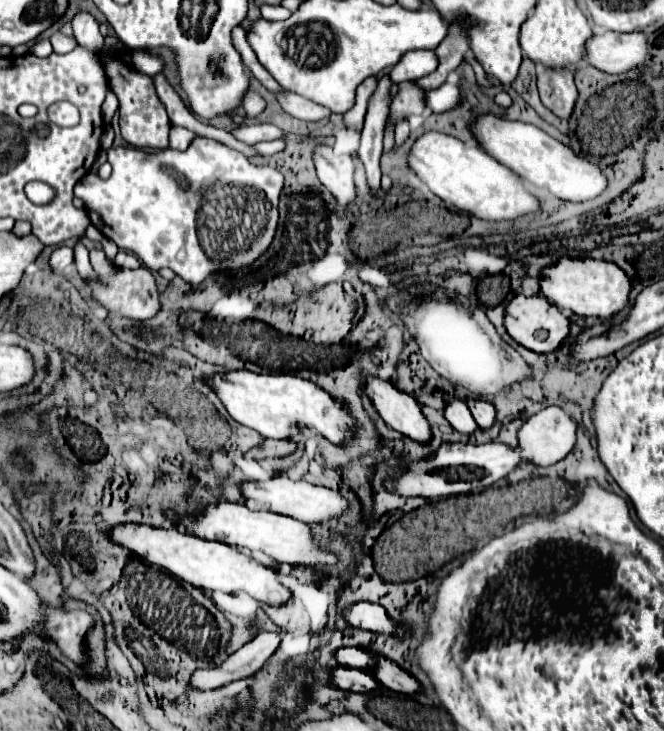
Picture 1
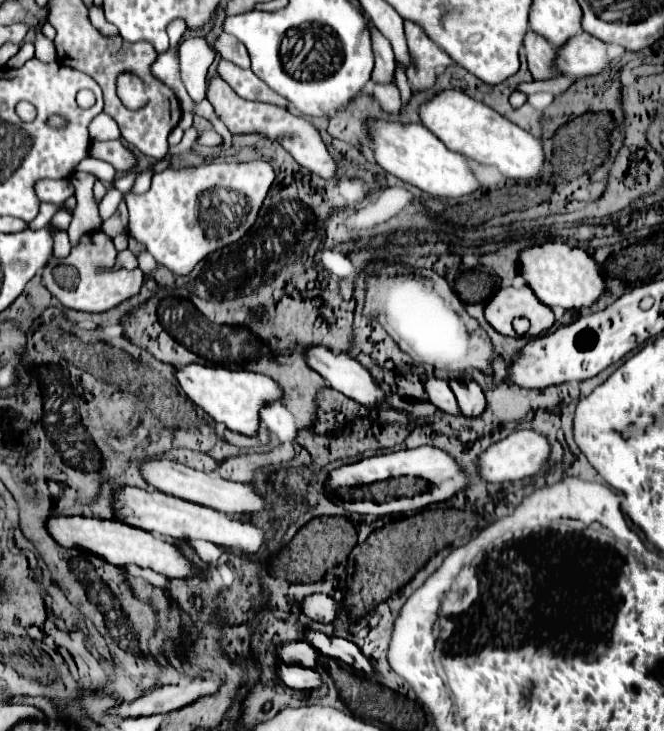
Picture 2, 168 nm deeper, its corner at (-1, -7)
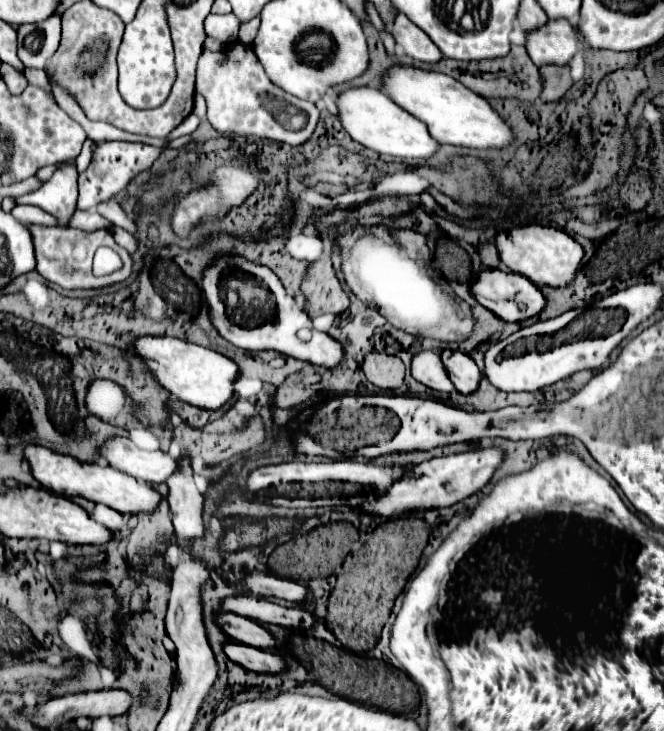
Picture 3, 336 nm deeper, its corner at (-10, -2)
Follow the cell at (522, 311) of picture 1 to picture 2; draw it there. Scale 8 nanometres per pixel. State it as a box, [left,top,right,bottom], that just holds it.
[485,285,555,337]

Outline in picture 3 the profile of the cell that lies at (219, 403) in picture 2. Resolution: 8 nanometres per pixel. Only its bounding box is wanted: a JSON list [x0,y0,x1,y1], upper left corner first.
[136,336,240,410]

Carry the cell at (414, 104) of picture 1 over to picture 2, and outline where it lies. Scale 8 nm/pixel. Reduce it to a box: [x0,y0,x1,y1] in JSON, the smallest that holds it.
[405,21,451,91]

